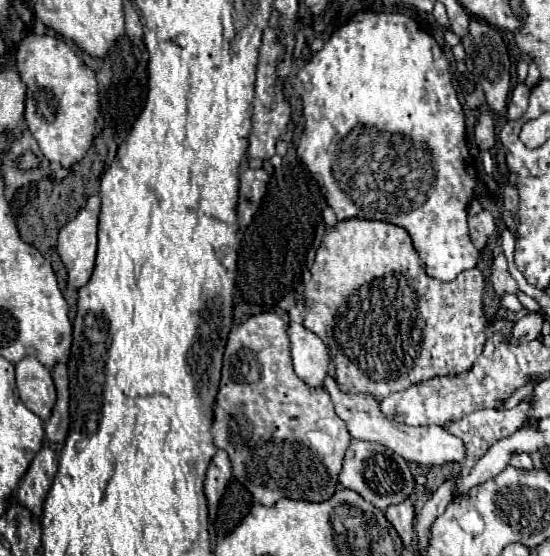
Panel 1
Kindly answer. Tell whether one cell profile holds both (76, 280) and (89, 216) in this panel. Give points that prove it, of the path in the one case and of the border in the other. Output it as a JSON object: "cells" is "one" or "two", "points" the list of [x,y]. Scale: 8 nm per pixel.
{"cells":"one","points":[[81,250]]}

